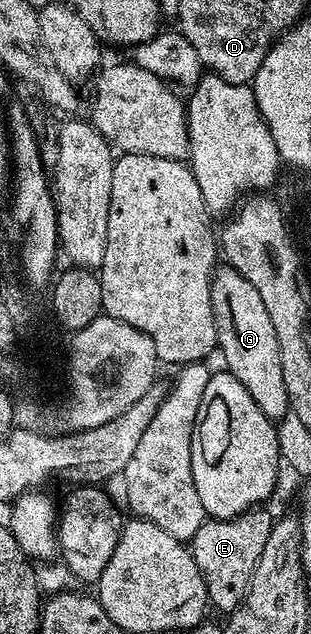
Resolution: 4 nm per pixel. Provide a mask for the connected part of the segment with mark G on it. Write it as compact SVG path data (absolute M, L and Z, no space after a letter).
M224 263L212 274L210 303L216 320L216 344L218 353L224 356L227 372L235 375L238 383L250 391L250 399L262 407L266 416L279 419L288 417L286 383L282 383L282 358L278 355L278 335L274 335L274 323L266 312L266 303L254 285L242 279L231 265Z

